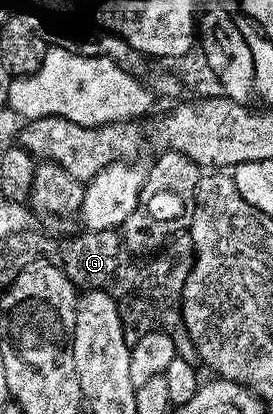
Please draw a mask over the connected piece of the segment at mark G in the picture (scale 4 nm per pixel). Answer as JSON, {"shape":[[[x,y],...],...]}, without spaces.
{"shape":[[[116,229],[95,232],[88,231],[84,235],[73,241],[72,244],[65,242],[61,246],[50,244],[46,249],[41,248],[42,261],[59,268],[68,280],[74,284],[74,287],[81,290],[103,292],[112,298],[117,304],[121,324],[124,326],[124,341],[130,347],[133,347],[135,342],[139,342],[139,338],[143,338],[144,334],[155,332],[167,333],[174,342],[179,342],[179,346],[181,346],[181,351],[177,353],[177,356],[196,365],[200,356],[194,348],[194,343],[191,342],[185,326],[177,326],[179,318],[182,316],[182,312],[177,312],[177,305],[182,304],[183,286],[186,285],[190,270],[193,269],[192,239],[187,236],[174,239],[170,245],[170,248],[172,247],[171,250],[166,249],[164,252],[150,257],[146,261],[146,264],[148,263],[147,267],[144,268],[141,265],[144,263],[138,262],[125,250],[124,239]]]}

